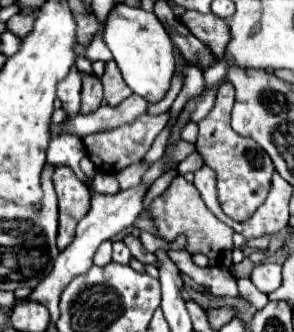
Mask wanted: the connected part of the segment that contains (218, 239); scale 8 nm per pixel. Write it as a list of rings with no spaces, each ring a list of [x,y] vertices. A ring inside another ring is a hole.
[[[177,176],[171,182],[171,186],[149,204],[147,212],[153,224],[157,226],[159,238],[171,244],[177,240],[177,236],[185,236],[185,250],[189,254],[205,254],[209,258],[209,266],[217,266],[221,262],[221,254],[233,248],[233,230],[227,224],[223,224],[215,214],[211,214],[207,206],[203,206],[199,192],[193,184],[185,182],[183,176]]]

